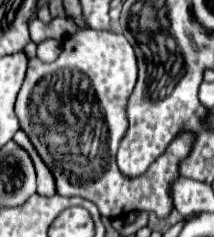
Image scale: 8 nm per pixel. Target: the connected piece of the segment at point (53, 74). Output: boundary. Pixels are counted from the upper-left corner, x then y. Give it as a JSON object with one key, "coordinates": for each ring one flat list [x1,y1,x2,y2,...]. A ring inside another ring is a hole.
{"coordinates":[[78,29,62,43,62,53,54,63,42,63,40,59,32,59,28,63,26,81,18,93,16,101,16,115,20,119,20,127,28,133,30,141,36,145,40,157,52,169,56,177,56,193,64,197,84,197,96,203,100,215,104,217,124,217,130,211,148,211,154,213,158,219,166,219,174,209,172,187,180,177,180,161,184,161,190,151,196,135,188,129,182,129,172,143,168,145,166,153,158,157,150,169,140,177,124,177,116,167,116,151,124,131,128,131,128,115,126,105,134,91,138,79,138,65,132,45,122,33,114,31,92,31,92,29]]}

